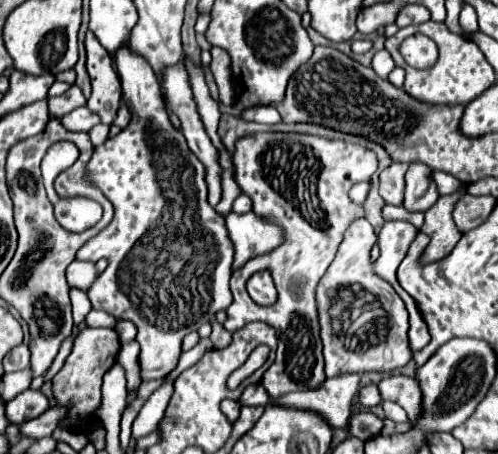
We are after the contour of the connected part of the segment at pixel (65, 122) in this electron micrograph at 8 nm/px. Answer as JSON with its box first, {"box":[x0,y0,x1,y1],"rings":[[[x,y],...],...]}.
{"box":[61,107,99,133],"rings":[[[79,107],[71,113],[67,113],[65,117],[61,117],[61,125],[69,131],[83,131],[87,133],[91,127],[95,127],[99,123],[99,117],[95,113],[91,113],[87,107]]]}

